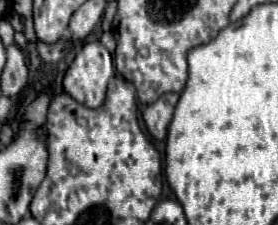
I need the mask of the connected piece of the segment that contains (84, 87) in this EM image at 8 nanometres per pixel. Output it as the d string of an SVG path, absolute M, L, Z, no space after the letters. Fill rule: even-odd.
M85 43L63 77L63 91L85 107L99 107L105 99L107 83L115 75L111 53L99 43Z

